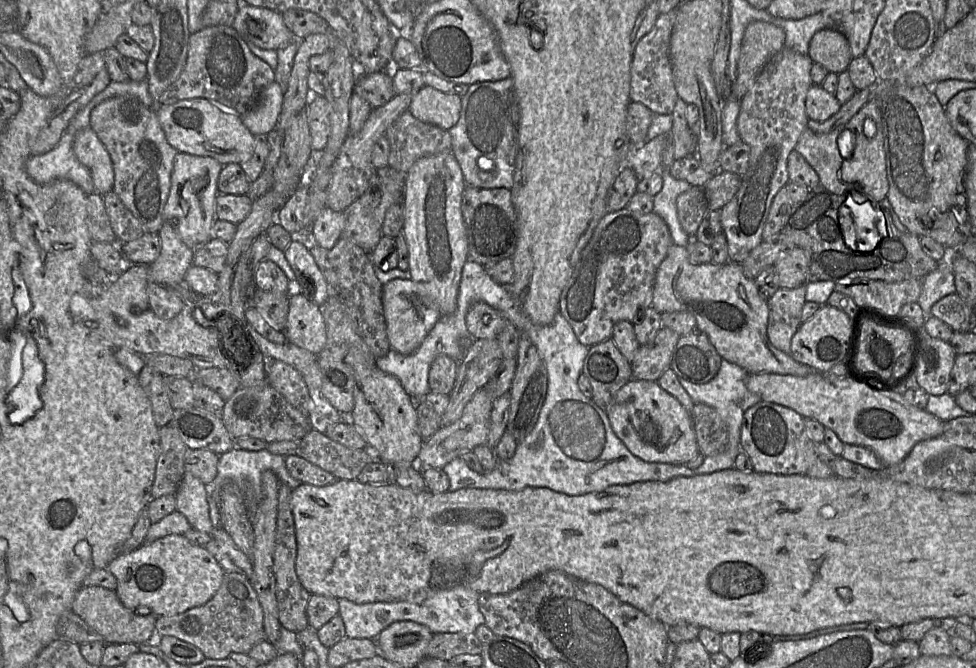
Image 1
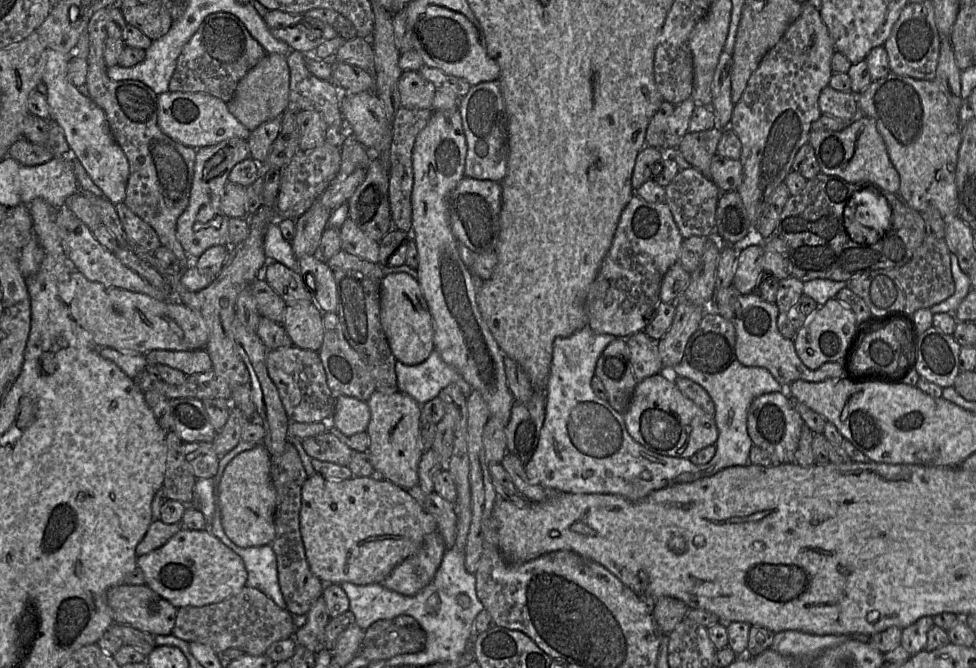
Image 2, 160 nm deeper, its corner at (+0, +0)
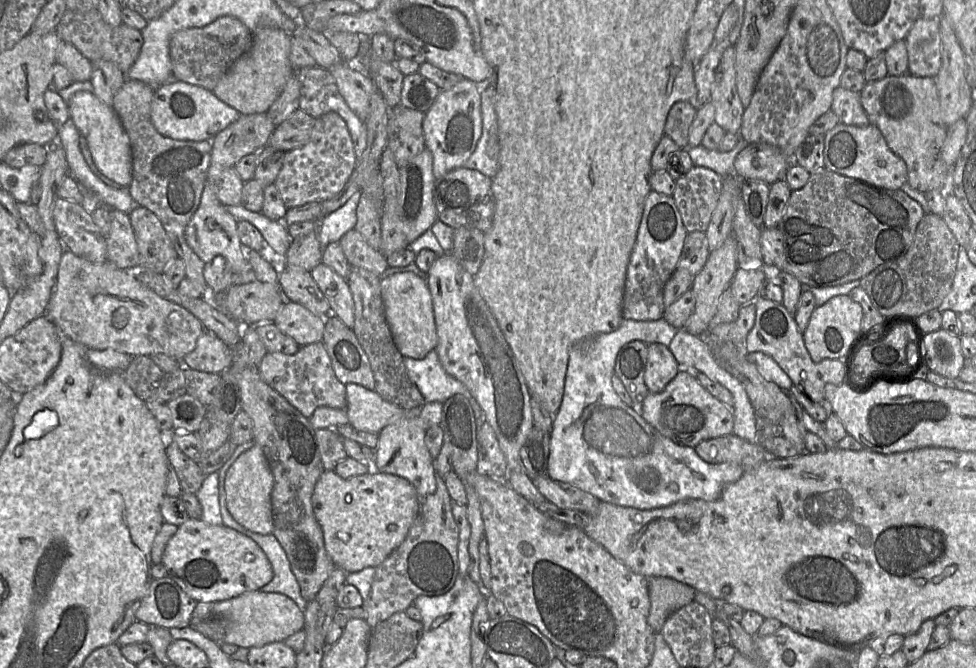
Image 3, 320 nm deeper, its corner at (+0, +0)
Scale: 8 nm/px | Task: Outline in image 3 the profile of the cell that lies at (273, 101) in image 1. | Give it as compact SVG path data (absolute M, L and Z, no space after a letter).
M265 27L253 35L253 43L248 52L242 55L219 80L213 92L222 102L236 109L241 115L266 113L281 94L287 80L293 73L290 63L290 43L292 35L281 29Z

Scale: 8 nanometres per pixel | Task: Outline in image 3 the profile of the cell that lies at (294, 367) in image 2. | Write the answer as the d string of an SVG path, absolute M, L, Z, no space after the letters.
M321 341L300 346L296 353L290 355L267 352L258 369L262 380L307 418L320 406L346 407L346 387L337 379L330 357Z

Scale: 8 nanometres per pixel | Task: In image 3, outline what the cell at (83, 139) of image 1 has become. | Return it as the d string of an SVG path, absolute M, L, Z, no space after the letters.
M87 91L76 92L67 103L70 120L80 135L87 140L91 156L97 166L96 175L113 188L128 188L132 181L132 152L129 136L116 112L111 106L106 105L93 93Z

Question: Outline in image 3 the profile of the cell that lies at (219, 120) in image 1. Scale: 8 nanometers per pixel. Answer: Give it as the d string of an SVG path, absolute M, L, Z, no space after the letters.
M181 81L168 82L155 90L150 118L155 129L174 140L211 141L237 121L240 113L218 99L213 91Z

